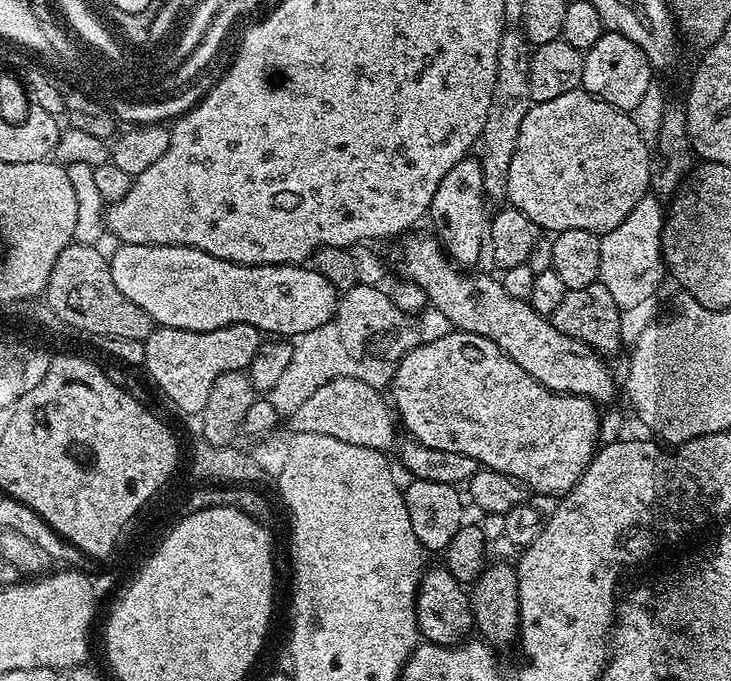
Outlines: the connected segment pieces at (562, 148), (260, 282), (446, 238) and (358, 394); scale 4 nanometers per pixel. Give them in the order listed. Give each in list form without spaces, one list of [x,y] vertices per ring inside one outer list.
[[[583,87],[570,90],[570,94],[561,94],[558,98],[550,98],[550,102],[533,104],[532,109],[522,118],[522,130],[518,130],[518,146],[514,150],[514,158],[510,158],[510,174],[508,175],[508,191],[506,200],[511,207],[522,210],[530,222],[534,222],[545,233],[555,234],[562,230],[590,230],[597,234],[603,234],[614,230],[643,196],[649,195],[650,185],[654,180],[654,164],[652,168],[652,156],[648,153],[648,144],[640,133],[638,125],[632,121],[633,117],[624,112],[621,108],[610,106],[610,102],[602,102],[598,97],[585,92]]]
[[[120,244],[117,249],[116,253],[111,253],[110,263],[118,290],[122,290],[122,294],[126,294],[126,298],[130,298],[130,302],[134,302],[134,306],[142,306],[142,310],[146,310],[146,314],[150,314],[150,318],[162,328],[205,332],[206,330],[218,330],[222,326],[230,326],[231,324],[249,324],[257,328],[262,334],[271,334],[276,338],[295,338],[306,334],[306,330],[318,330],[318,326],[333,323],[336,315],[338,289],[312,266],[305,266],[304,264],[235,264],[229,260],[214,258],[214,254],[206,254],[202,250],[187,248],[181,244],[167,244],[166,246]]]
[[[469,154],[465,156],[462,162],[457,162],[452,169],[446,173],[446,178],[442,178],[442,182],[438,182],[438,191],[434,194],[434,202],[428,207],[428,216],[430,221],[436,229],[434,229],[434,235],[437,240],[439,240],[440,245],[444,248],[445,252],[448,254],[448,259],[455,262],[460,266],[468,266],[464,264],[476,264],[480,260],[480,251],[485,251],[486,248],[486,229],[488,227],[488,221],[490,219],[489,213],[486,211],[484,213],[484,204],[486,205],[486,197],[484,194],[484,183],[482,182],[482,166],[480,165],[479,159],[475,155]]]
[[[343,376],[324,383],[298,406],[298,410],[287,417],[291,433],[326,434],[338,441],[349,442],[354,446],[388,452],[396,442],[396,422],[387,402],[367,379]]]

